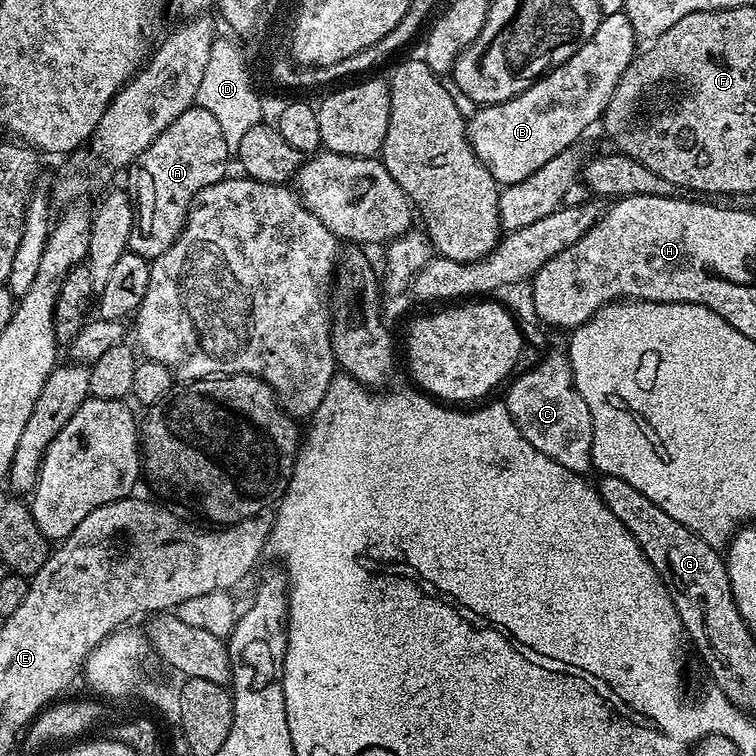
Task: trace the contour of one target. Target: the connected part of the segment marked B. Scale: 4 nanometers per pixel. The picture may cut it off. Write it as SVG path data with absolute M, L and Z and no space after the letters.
M624 12L601 19L598 30L572 55L551 72L544 73L522 94L506 102L486 104L466 120L468 141L476 157L501 186L517 184L542 170L554 154L573 147L576 139L603 117L606 106L638 51L634 26Z

